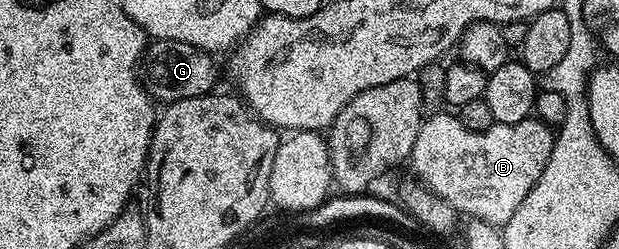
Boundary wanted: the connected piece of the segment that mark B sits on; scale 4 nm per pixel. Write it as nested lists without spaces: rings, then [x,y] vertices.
[[[442,112],[422,121],[419,136],[411,155],[416,181],[434,190],[440,198],[450,202],[462,215],[494,224],[504,224],[515,216],[515,208],[523,204],[527,192],[535,188],[535,180],[543,176],[555,137],[554,127],[548,126],[536,116],[524,118],[514,126],[494,124],[487,132],[471,132],[463,128],[456,113]]]

